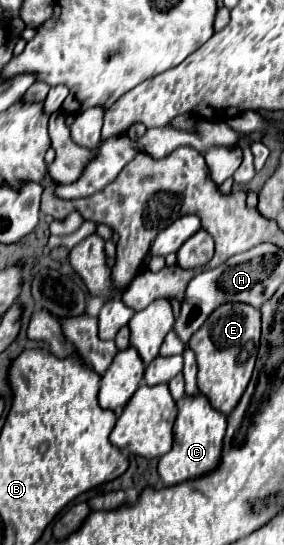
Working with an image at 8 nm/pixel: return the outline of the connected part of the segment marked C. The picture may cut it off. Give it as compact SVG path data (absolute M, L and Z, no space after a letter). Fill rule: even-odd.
M184 350L182 356L184 356L184 370L182 370L184 378L182 378L182 374L178 374L168 384L174 400L178 400L178 418L174 424L174 446L158 462L158 474L164 482L164 486L176 486L180 482L194 480L194 478L200 478L200 476L216 470L216 464L220 464L220 458L222 458L222 438L226 432L226 416L220 414L218 410L214 410L210 406L210 402L202 394L198 394L198 386L196 386L198 366L194 360L194 352ZM184 380L186 380L186 394L188 394L186 398L182 398L184 396Z

